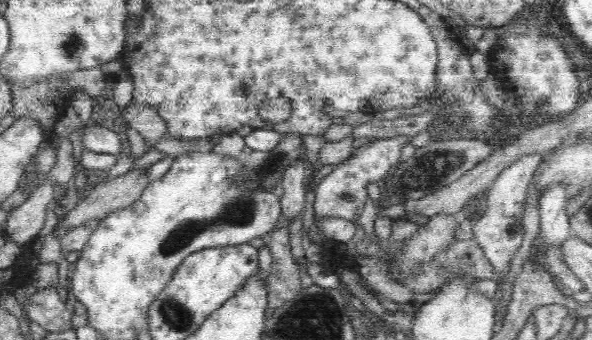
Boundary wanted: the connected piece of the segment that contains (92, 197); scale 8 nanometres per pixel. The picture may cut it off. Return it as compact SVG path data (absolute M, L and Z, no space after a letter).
M148 168L128 171L108 181L101 179L73 209L60 214L60 227L72 230L89 220L102 222L109 213L138 201L150 181L145 172Z

